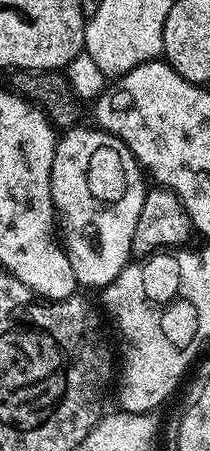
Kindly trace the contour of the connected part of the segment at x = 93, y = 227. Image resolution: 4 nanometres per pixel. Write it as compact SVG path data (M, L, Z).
M84 126L67 128L60 133L55 146L53 161L51 162L51 198L53 199L53 210L56 219L59 221L59 232L63 237L63 247L67 258L71 262L71 270L75 270L75 278L78 285L85 287L86 284L89 288L104 290L125 269L126 264L130 263L133 256L131 238L135 238L135 222L139 222L139 210L143 210L143 198L147 191L147 183L145 184L144 179L146 180L143 175L143 169L138 164L137 159L134 158L133 151L118 136L112 136L110 132L103 132L96 126L90 126L90 128L84 128Z

